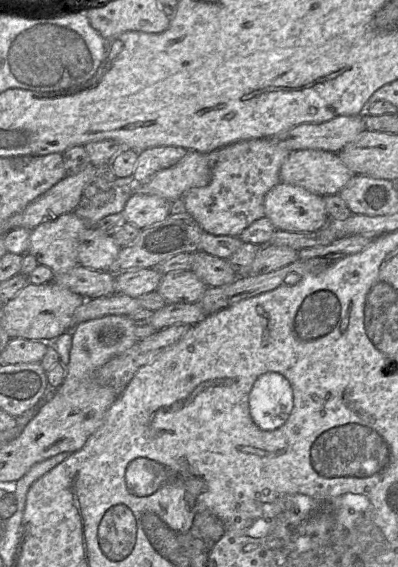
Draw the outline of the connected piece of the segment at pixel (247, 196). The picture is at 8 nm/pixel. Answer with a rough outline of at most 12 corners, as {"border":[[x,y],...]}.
{"border":[[272,139],[210,153],[210,182],[180,201],[203,231],[265,216],[291,151]]}

